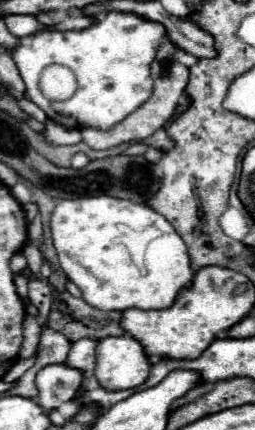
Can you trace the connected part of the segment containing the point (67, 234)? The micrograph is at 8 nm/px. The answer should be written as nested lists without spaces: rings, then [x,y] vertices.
[[[108,194],[60,200],[52,212],[50,230],[60,268],[82,290],[82,298],[100,310],[160,310],[164,306],[172,306],[176,290],[192,282],[194,270],[190,266],[184,240],[162,214],[148,208],[146,204],[112,198]]]

